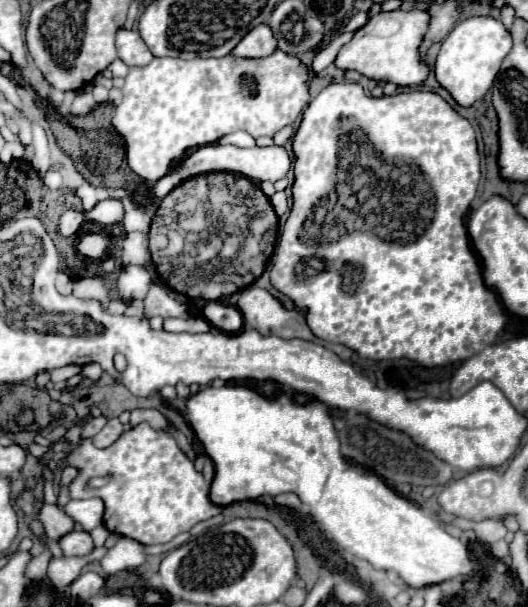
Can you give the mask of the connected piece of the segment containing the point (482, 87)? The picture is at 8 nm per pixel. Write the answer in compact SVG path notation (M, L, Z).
M470 17L454 25L448 37L442 41L440 53L434 63L436 81L454 97L460 107L472 107L492 87L494 77L500 71L504 57L512 49L512 37L504 25L492 17Z

